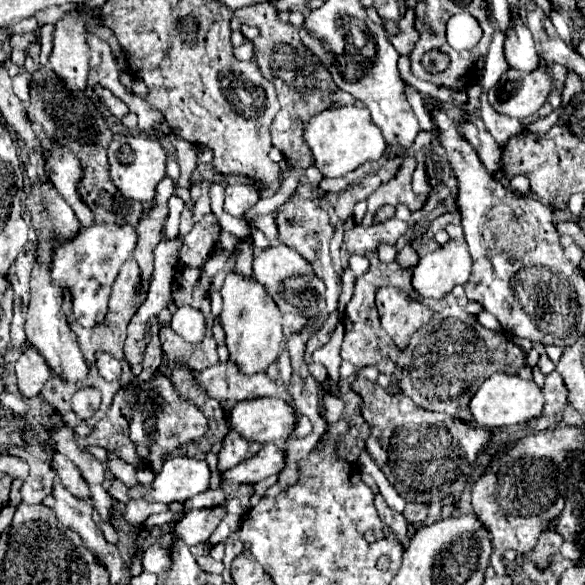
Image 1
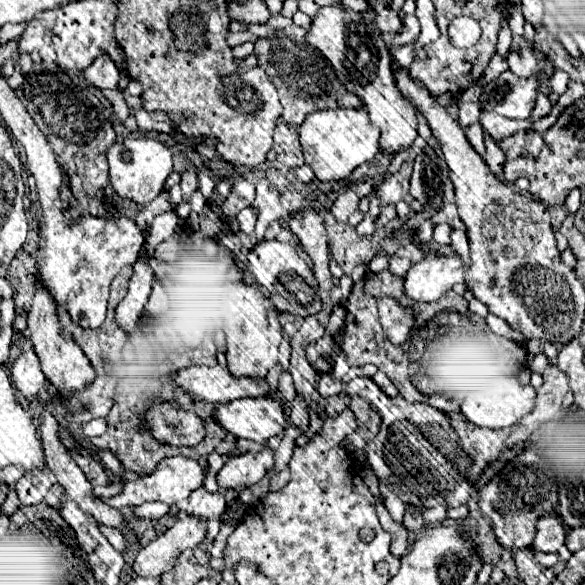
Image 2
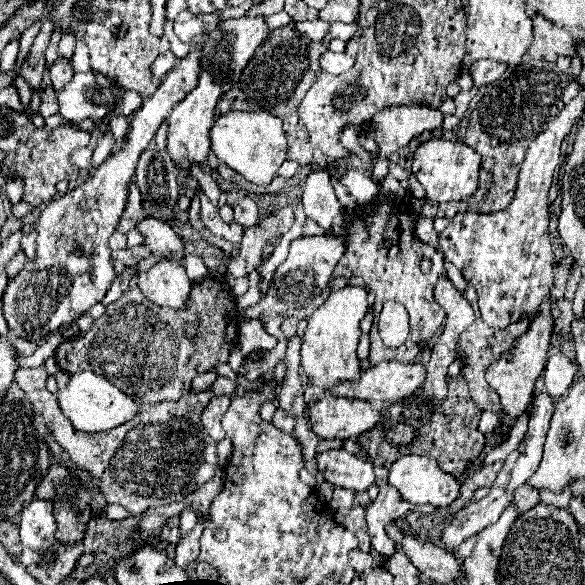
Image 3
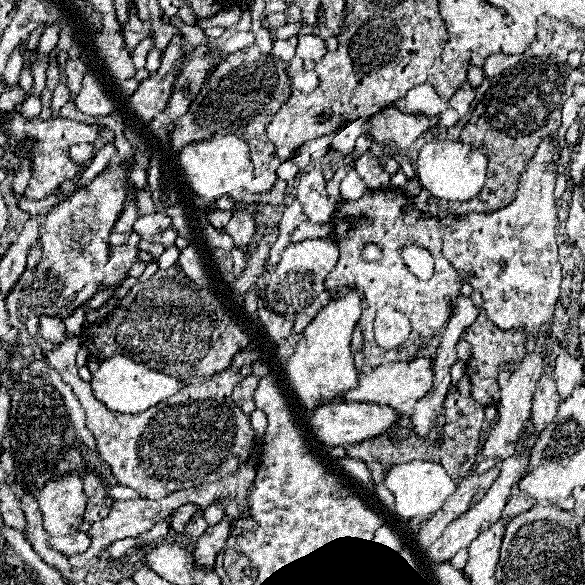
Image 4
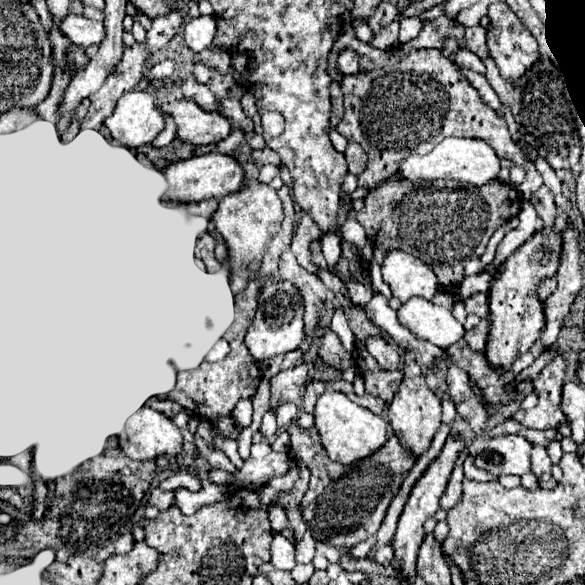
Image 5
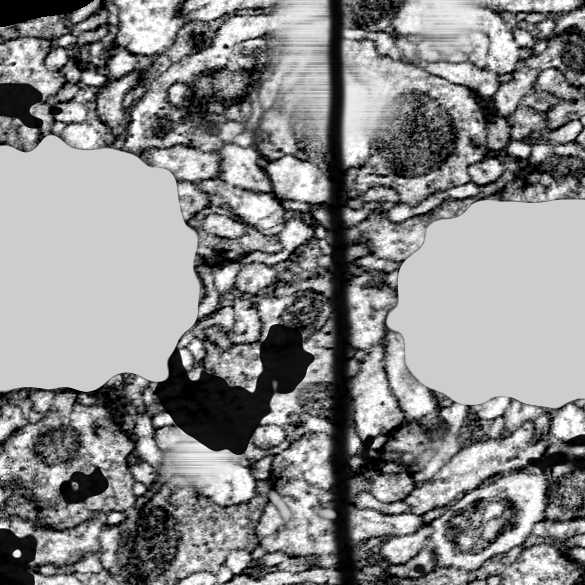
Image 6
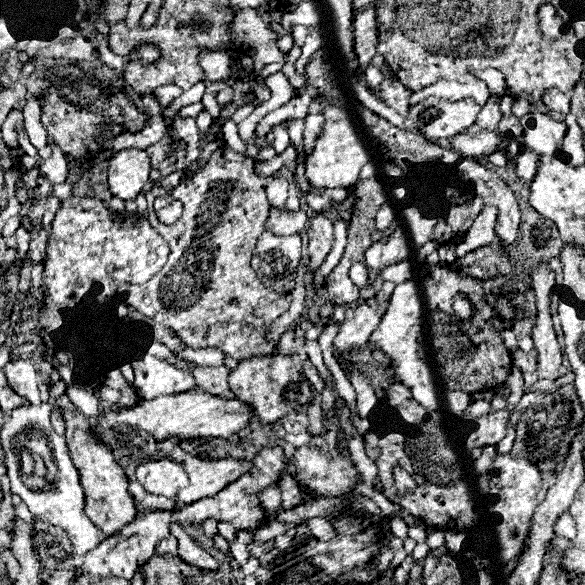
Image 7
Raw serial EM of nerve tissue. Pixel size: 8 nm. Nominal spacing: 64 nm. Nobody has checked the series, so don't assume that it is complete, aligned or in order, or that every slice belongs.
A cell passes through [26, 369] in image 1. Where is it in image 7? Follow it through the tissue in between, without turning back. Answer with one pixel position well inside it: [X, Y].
[20, 375]

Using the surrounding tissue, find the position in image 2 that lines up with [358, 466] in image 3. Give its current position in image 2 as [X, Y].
[226, 466]

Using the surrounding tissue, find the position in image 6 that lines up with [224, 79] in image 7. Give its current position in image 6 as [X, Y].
[110, 412]

